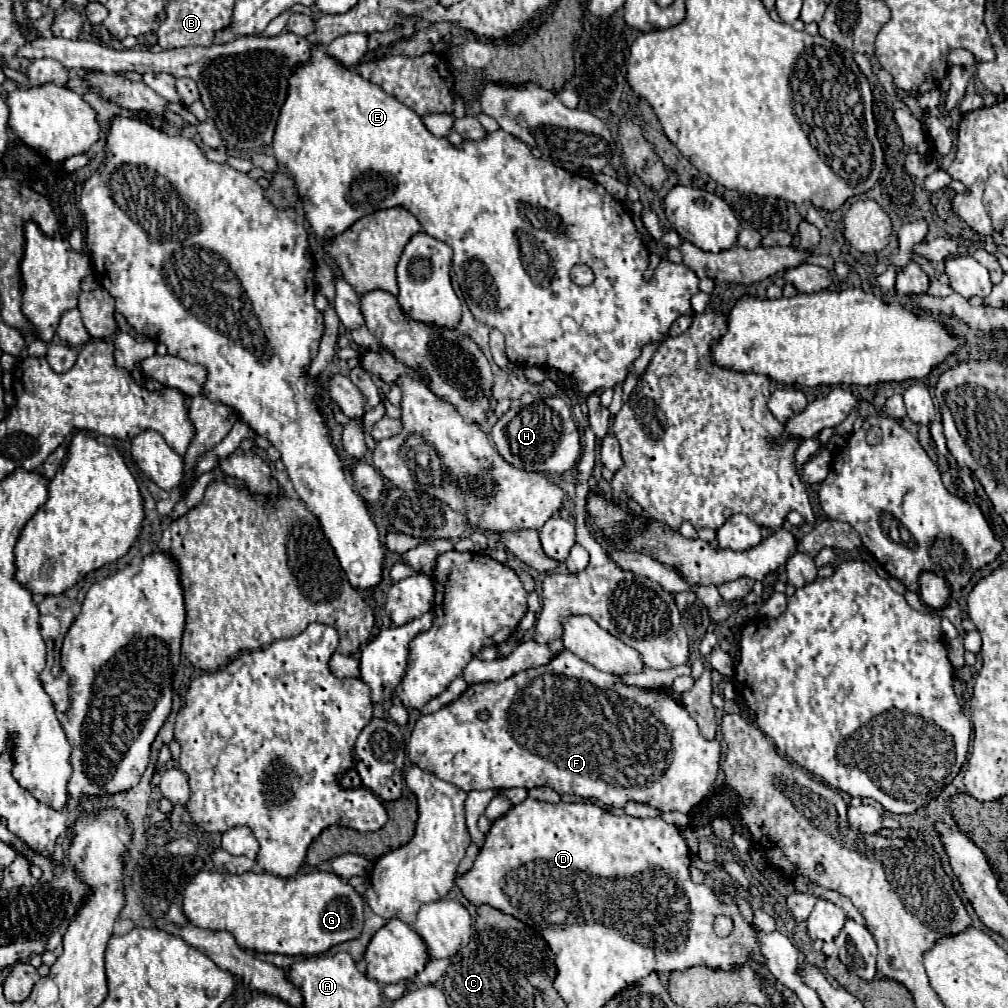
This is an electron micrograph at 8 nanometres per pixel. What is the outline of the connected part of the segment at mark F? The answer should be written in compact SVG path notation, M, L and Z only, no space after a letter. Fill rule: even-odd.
M562 651L546 667L536 667L536 669L516 673L514 677L510 677L502 683L470 685L450 705L442 707L436 713L420 717L416 721L412 737L410 737L408 757L420 769L424 769L424 771L448 781L448 783L454 783L456 787L464 789L466 793L472 791L472 789L480 791L480 789L508 789L508 787L524 787L524 789L550 787L560 795L568 793L568 795L578 795L582 799L596 799L602 805L610 805L610 807L624 807L628 801L638 801L638 803L652 805L658 811L688 813L696 803L700 803L710 793L710 787L714 785L714 779L716 779L716 773L718 773L718 761L720 761L720 743L716 739L706 741L700 735L696 721L670 695L664 695L664 693L658 693L658 691L642 691L640 687L626 687L626 685L620 683L620 677L610 675L610 673L602 673L602 671L594 669L590 663L578 659L574 653ZM482 711L488 713L488 719L478 717L478 713L482 713Z

